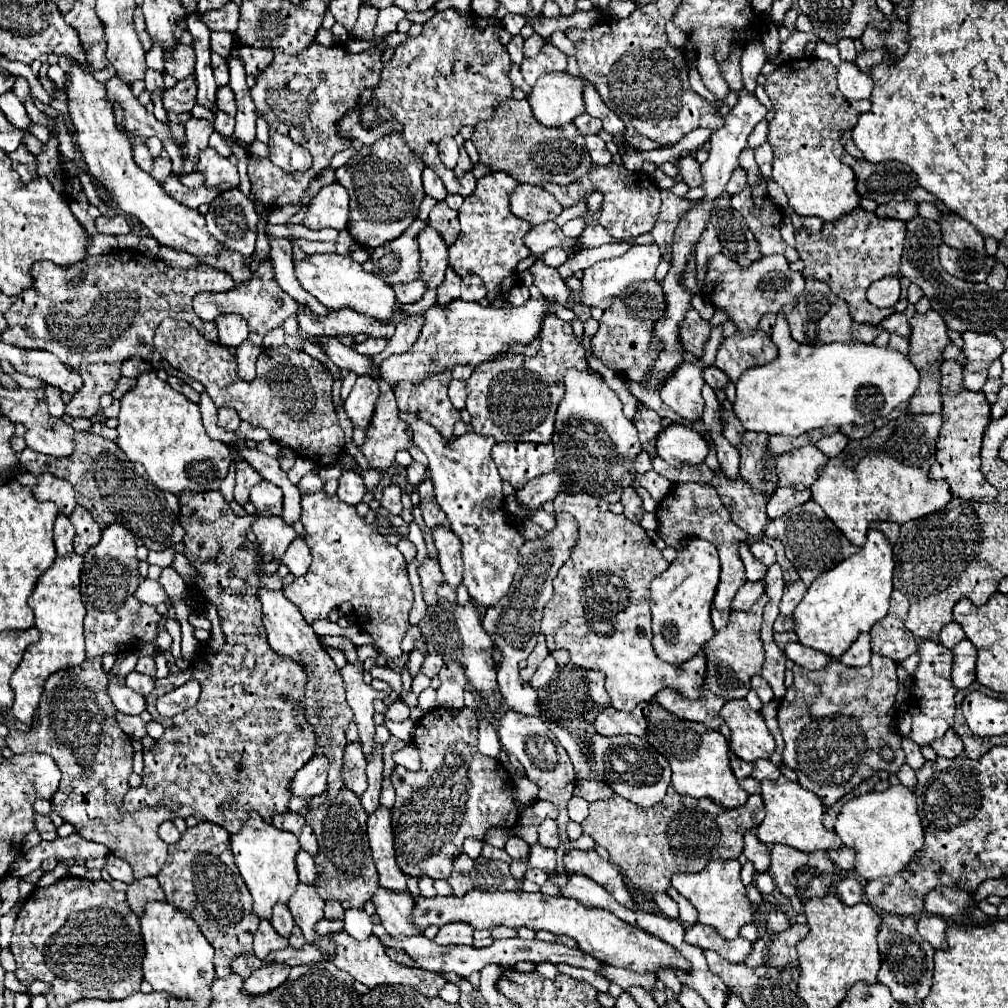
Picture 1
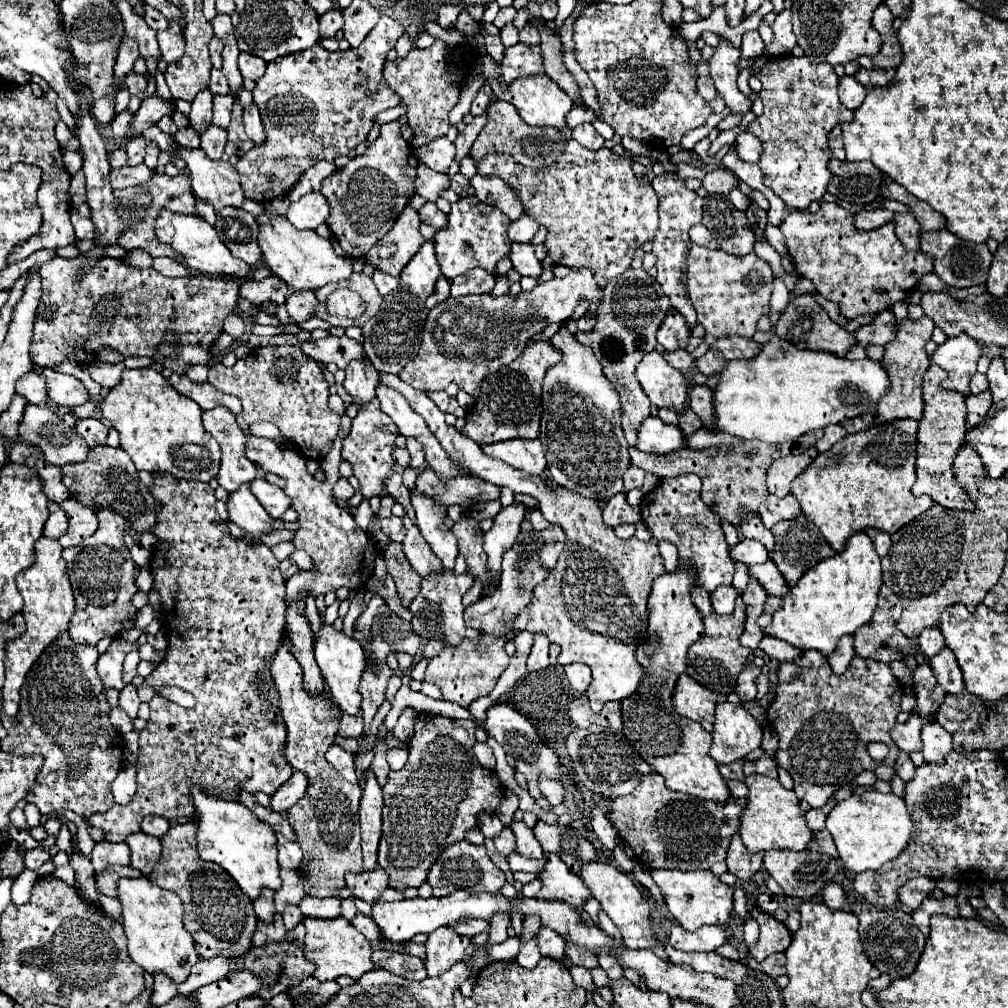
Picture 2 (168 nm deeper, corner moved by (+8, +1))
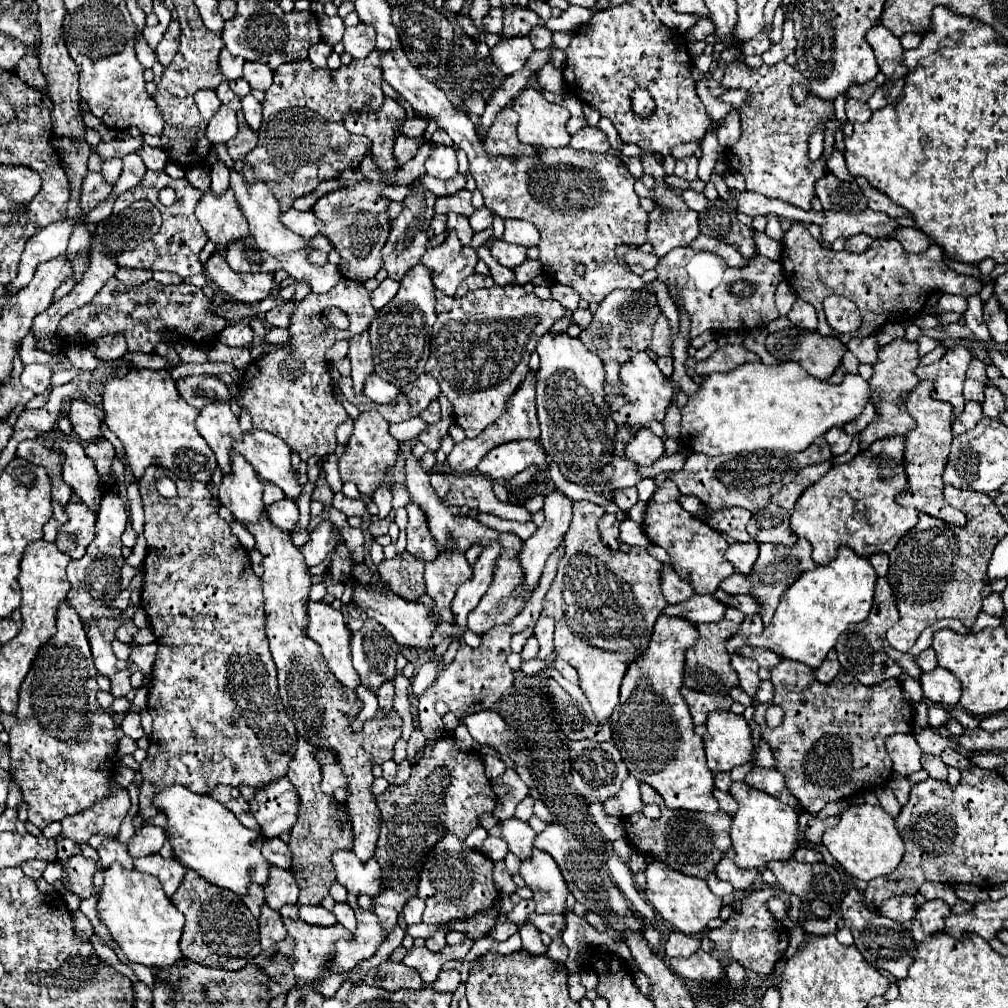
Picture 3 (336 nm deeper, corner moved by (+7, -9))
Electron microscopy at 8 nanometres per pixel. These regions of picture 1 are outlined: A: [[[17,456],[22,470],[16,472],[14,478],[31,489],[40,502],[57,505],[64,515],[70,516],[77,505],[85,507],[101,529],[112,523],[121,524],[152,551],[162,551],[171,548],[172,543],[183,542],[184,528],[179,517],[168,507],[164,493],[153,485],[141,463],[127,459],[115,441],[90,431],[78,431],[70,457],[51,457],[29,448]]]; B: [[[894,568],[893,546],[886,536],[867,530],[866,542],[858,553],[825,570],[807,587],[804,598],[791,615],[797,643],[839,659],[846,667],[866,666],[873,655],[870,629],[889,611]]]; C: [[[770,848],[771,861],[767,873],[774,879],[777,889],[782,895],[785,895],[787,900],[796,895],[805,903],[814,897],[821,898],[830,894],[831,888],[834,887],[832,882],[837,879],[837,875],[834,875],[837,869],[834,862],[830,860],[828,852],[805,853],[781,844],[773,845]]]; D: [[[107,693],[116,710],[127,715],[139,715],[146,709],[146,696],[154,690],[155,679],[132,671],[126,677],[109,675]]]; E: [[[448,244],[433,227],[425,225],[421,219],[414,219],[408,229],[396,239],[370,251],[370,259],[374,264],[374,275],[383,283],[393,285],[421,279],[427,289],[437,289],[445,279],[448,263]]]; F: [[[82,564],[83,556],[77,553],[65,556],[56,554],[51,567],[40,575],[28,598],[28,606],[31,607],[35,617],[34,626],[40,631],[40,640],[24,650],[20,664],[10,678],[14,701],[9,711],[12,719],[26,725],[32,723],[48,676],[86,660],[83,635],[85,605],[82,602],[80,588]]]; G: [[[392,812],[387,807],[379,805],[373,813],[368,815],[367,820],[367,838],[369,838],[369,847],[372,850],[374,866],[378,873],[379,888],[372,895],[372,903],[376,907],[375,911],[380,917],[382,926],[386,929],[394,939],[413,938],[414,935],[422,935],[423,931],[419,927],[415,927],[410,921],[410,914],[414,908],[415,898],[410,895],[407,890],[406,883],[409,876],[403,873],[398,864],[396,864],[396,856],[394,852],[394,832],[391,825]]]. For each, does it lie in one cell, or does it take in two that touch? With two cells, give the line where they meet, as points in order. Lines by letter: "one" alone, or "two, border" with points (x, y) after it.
A: two, border (22, 470), (34, 474), (49, 472), (65, 479), (73, 489), (77, 504)
B: two, border (868, 634), (862, 633), (839, 658)
C: one
D: two, border (125, 677), (125, 684), (145, 698)
E: two, border (426, 225), (416, 235), (420, 255), (418, 263), (419, 277)
F: one
G: two, border (379, 887), (384, 886), (390, 890), (407, 890)

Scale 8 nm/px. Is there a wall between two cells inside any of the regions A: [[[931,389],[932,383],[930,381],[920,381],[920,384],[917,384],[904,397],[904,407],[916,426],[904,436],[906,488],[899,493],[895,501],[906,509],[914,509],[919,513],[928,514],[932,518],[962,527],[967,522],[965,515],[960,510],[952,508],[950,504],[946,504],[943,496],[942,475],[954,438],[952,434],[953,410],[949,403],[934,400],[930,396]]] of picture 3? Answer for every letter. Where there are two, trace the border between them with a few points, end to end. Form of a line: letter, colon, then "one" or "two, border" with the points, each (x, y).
A: one

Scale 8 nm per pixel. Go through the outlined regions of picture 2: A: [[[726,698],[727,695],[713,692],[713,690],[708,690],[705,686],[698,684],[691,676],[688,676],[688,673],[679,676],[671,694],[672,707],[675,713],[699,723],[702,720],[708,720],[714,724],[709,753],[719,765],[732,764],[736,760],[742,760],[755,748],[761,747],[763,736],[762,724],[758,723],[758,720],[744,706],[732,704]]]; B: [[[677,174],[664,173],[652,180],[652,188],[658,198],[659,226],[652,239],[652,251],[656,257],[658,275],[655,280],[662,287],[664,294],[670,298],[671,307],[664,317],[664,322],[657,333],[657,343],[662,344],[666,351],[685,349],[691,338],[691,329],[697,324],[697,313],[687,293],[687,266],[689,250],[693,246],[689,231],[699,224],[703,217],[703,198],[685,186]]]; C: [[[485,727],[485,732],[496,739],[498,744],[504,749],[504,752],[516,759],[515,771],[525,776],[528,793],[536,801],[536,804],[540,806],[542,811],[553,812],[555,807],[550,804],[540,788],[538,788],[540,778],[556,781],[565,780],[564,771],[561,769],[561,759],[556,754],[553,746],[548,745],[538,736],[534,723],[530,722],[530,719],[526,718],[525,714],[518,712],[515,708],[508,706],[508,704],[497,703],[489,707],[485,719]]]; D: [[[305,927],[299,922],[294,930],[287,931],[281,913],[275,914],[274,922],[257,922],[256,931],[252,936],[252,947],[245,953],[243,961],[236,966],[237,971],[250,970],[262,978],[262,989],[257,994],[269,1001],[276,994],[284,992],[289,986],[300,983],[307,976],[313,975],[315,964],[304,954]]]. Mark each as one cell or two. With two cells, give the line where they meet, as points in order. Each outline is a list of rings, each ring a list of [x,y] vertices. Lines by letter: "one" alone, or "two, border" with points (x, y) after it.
A: two, border (726, 701), (719, 702), (714, 707), (713, 723)
B: two, border (671, 307), (674, 307), (681, 314), (690, 329)
C: one
D: two, border (287, 931), (285, 936), (279, 941), (271, 940), (264, 945), (252, 946)

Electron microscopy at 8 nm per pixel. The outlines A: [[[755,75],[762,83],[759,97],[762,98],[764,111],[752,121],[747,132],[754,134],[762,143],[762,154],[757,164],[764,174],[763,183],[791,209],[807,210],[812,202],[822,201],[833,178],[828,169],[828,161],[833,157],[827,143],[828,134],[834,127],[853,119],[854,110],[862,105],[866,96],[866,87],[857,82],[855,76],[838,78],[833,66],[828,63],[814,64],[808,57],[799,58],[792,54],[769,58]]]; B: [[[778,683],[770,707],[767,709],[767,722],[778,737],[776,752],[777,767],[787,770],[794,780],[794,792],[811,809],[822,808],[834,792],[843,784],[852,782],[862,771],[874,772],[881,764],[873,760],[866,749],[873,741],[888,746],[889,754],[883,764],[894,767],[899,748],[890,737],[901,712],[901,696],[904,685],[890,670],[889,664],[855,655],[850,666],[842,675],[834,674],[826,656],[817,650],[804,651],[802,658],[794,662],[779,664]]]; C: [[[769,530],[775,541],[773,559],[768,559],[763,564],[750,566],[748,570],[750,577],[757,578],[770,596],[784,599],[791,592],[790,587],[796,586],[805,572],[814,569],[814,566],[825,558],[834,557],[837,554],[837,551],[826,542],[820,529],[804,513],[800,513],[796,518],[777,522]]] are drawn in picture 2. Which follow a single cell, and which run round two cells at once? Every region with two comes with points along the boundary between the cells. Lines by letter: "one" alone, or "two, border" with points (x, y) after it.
A: two, border (839, 78), (836, 88), (837, 95), (848, 108), (853, 110)
B: one
C: two, border (773, 559), (777, 570), (790, 586)

